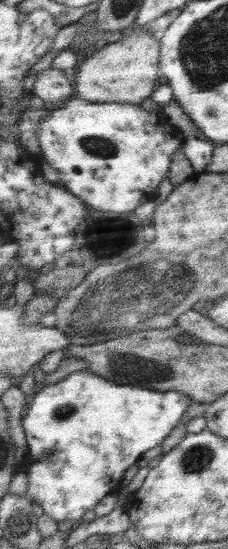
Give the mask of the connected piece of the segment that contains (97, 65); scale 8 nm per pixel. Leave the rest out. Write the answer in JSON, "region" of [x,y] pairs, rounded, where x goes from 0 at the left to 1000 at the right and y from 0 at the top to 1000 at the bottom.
{"region":[[[583,53],[513,77],[465,80],[443,91],[399,93],[333,122],[333,171],[390,186],[513,186],[610,191],[654,179],[697,128],[697,75],[671,58]]]}

